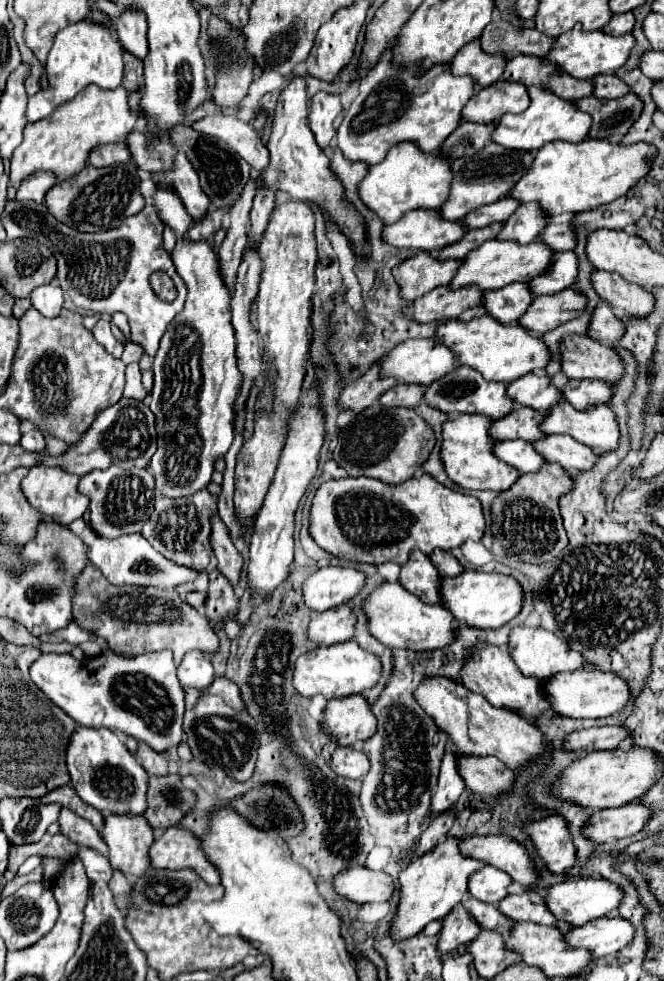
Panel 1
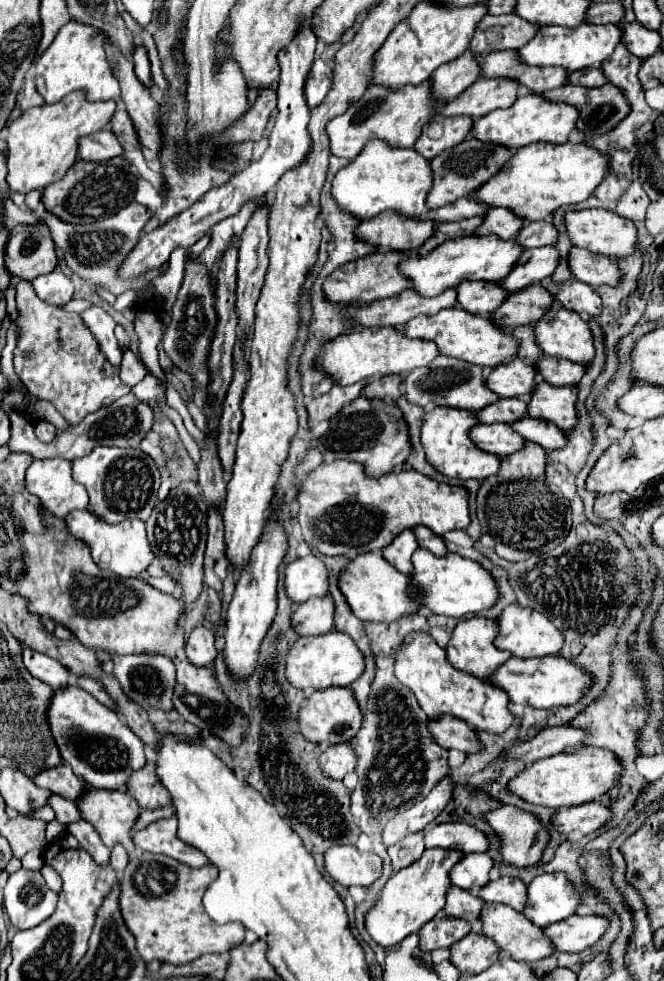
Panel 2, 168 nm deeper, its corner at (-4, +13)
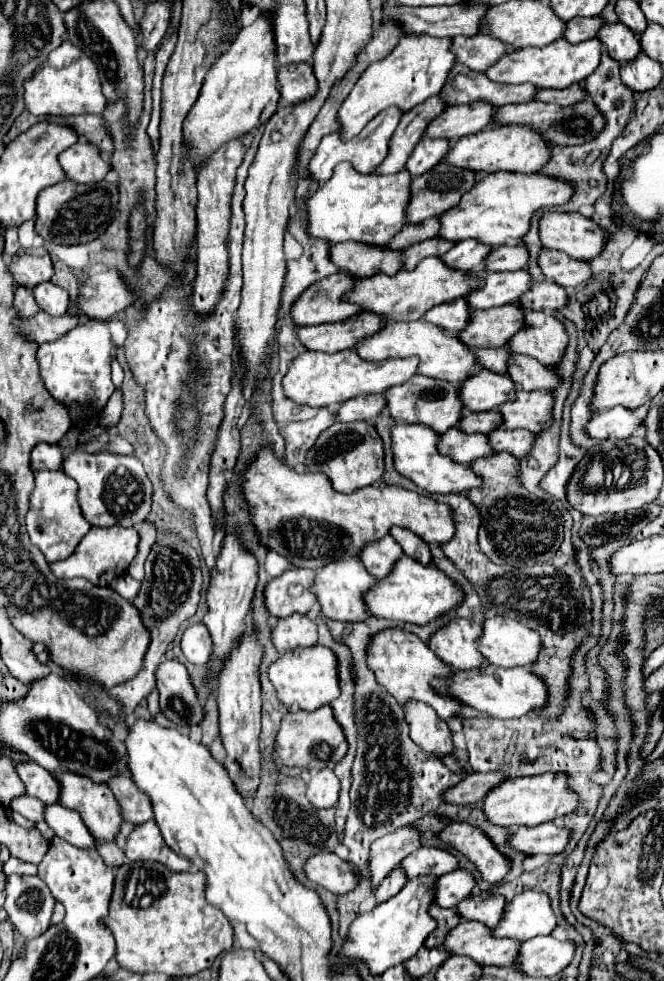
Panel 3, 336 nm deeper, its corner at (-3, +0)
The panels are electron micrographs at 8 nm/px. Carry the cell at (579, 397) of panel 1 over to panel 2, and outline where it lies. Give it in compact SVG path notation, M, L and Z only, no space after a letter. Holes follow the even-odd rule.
M544 357L540 363L536 363L536 367L542 379L556 387L576 387L586 373L586 365L570 363L566 359L554 359L554 357Z

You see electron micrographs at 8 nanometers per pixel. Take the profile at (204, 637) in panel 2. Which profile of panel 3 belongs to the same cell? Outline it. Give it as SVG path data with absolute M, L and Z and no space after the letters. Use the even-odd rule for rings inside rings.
M203 622L189 626L181 638L181 650L191 664L207 664L213 652L209 630Z

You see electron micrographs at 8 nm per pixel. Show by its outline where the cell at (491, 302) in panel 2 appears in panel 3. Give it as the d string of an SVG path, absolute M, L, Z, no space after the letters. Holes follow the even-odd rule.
M451 300L445 304L439 304L437 308L431 308L423 320L443 328L449 334L461 332L461 328L465 328L465 324L469 322L469 306L465 300Z

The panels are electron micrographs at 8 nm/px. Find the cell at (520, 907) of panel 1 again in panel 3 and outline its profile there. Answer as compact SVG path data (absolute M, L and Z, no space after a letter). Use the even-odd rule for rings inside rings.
M479 892L467 896L467 900L461 900L461 904L457 904L455 910L465 920L481 922L487 928L495 928L503 916L505 898L493 892Z

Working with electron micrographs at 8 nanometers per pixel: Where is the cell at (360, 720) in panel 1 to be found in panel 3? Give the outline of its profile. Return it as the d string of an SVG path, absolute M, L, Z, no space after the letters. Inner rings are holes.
M321 706L315 712L289 712L281 720L279 728L279 744L275 738L275 764L279 760L279 766L303 772L303 770L321 770L331 768L337 764L347 752L347 740L343 736L341 726L333 718L333 712L329 706Z

